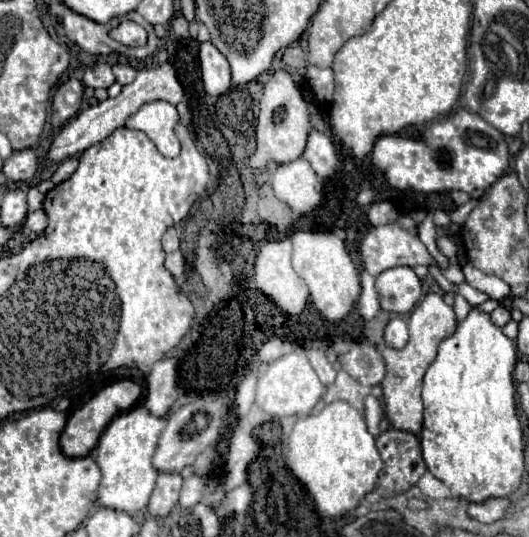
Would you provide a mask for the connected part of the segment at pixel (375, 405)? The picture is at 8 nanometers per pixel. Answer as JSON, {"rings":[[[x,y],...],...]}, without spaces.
{"rings":[[[368,396],[366,398],[366,424],[368,424],[368,432],[372,436],[378,436],[380,430],[378,430],[378,424],[382,420],[382,402],[374,396]]]}

